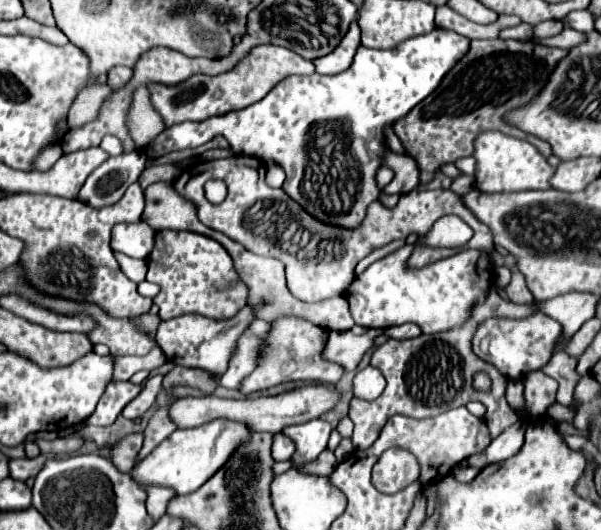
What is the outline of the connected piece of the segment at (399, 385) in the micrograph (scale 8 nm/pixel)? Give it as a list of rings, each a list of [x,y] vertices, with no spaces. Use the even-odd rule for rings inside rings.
[[[489,293],[487,301],[483,305],[479,305],[479,309],[475,309],[475,317],[471,317],[471,321],[467,325],[463,325],[463,329],[451,329],[451,331],[433,333],[433,335],[419,335],[415,339],[405,339],[405,341],[387,339],[383,345],[379,345],[371,355],[371,365],[377,367],[385,375],[387,387],[373,401],[365,401],[359,397],[351,399],[349,417],[355,423],[355,431],[351,437],[353,447],[369,449],[369,445],[373,445],[373,441],[379,437],[387,419],[397,413],[403,413],[409,417],[419,417],[419,419],[435,417],[447,409],[455,409],[457,405],[465,405],[469,401],[481,401],[487,407],[487,417],[491,419],[491,439],[495,439],[507,427],[517,423],[519,415],[505,401],[507,379],[497,371],[497,367],[479,359],[473,353],[471,341],[473,341],[473,335],[475,335],[479,323],[483,323],[485,319],[489,319],[489,317],[525,319],[529,315],[539,313],[537,305],[539,305],[539,301],[535,301],[531,305],[507,303],[499,297],[499,293]],[[475,371],[489,373],[489,377],[493,379],[491,393],[477,393],[473,389],[471,383],[473,383]]]

